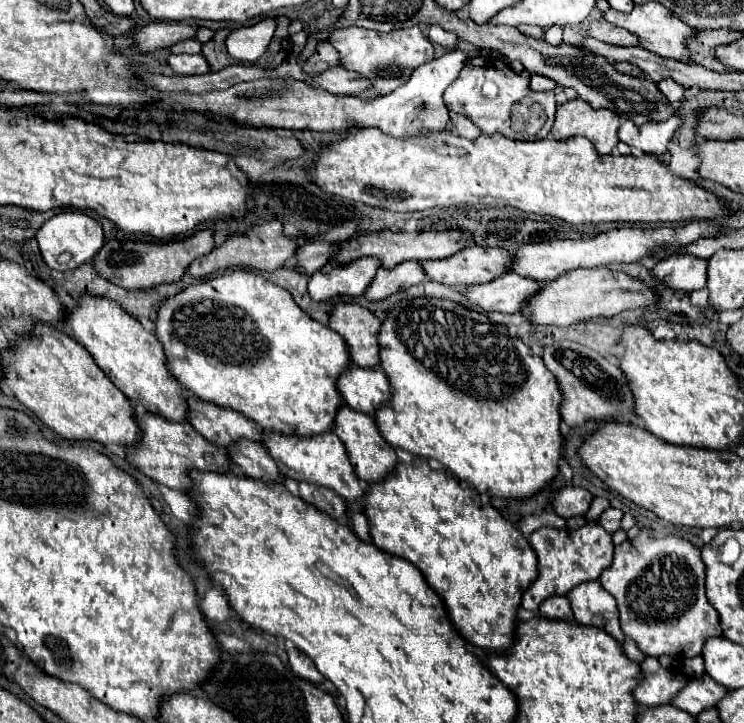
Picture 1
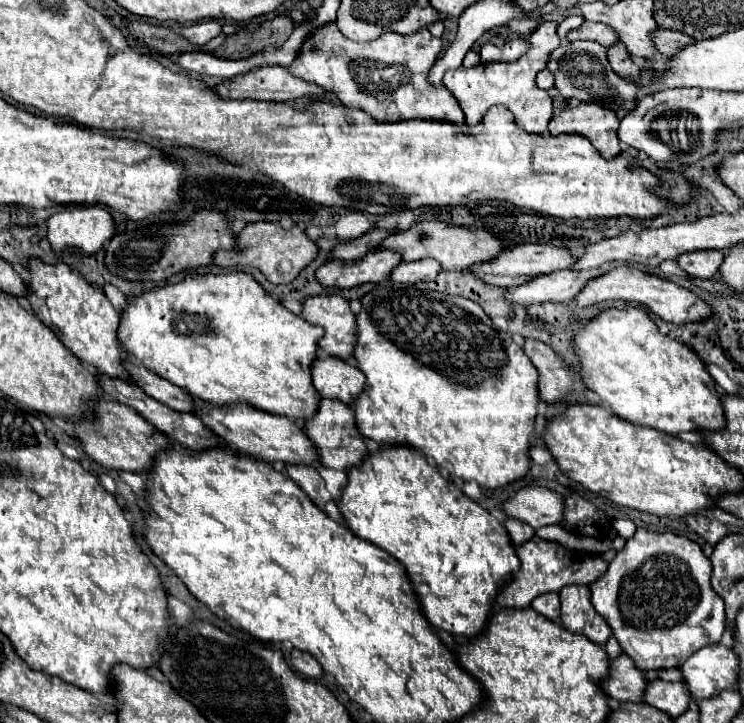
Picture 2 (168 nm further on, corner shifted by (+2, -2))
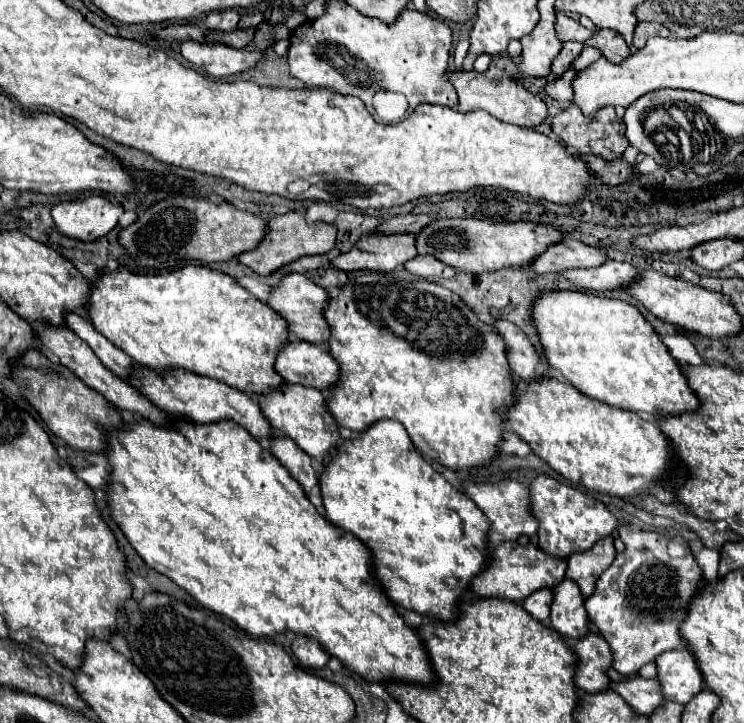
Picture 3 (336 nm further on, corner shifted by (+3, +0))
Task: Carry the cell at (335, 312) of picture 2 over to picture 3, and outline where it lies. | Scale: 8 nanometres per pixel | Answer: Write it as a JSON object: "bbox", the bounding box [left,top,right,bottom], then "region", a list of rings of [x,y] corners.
{"bbox":[266,274,328,348],"region":[[[286,274],[276,288],[270,290],[270,296],[266,300],[266,304],[286,320],[288,330],[300,338],[306,340],[310,344],[318,344],[322,348],[326,348],[328,342],[328,324],[324,324],[324,318],[320,316],[320,312],[324,310],[324,304],[328,304],[328,294],[324,288],[316,286],[312,280],[308,280],[302,274]]]}

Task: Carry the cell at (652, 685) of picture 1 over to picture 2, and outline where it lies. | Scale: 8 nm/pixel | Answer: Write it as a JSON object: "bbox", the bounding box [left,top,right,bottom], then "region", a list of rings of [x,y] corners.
{"bbox":[601,654,647,702],"region":[[[621,654],[617,660],[611,662],[611,674],[601,684],[607,696],[619,702],[643,702],[643,694],[647,690],[647,676],[643,670],[635,666],[635,662]]]}

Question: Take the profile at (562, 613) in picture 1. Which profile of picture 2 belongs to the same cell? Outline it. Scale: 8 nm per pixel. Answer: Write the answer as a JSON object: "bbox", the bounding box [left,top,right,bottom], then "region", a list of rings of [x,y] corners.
{"bbox":[531,592,561,622],"region":[[[555,592],[541,594],[539,598],[535,598],[535,600],[533,600],[531,608],[533,608],[535,612],[539,612],[541,616],[551,618],[553,622],[557,622],[557,620],[559,620],[559,616],[561,616],[561,602],[559,602],[559,594],[555,594]]]}

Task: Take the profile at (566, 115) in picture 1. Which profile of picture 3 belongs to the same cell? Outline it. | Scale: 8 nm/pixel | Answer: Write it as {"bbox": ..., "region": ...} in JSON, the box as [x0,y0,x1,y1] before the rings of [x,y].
{"bbox":[552,106,630,160],"region":[[[568,106],[566,110],[562,110],[554,120],[552,120],[552,132],[564,142],[564,146],[568,146],[568,150],[572,152],[580,152],[580,154],[594,154],[600,156],[604,160],[616,160],[624,154],[624,150],[630,146],[624,132],[626,126],[624,122],[616,116],[614,108],[602,108],[600,112],[596,112],[596,116],[584,116],[578,108]]]}

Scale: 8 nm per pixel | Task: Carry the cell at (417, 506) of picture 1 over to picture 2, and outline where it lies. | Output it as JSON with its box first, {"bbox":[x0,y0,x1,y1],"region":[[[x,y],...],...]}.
{"bbox":[339,446,521,636],"region":[[[409,446],[379,450],[367,456],[363,464],[353,468],[347,476],[349,484],[343,488],[339,510],[353,534],[373,542],[403,562],[413,586],[417,588],[423,614],[435,628],[453,636],[479,636],[489,622],[495,596],[503,590],[511,576],[521,572],[521,560],[505,526],[477,502],[467,498],[451,480],[443,478],[435,466],[427,464],[425,458],[419,456],[417,450],[409,450]]]}

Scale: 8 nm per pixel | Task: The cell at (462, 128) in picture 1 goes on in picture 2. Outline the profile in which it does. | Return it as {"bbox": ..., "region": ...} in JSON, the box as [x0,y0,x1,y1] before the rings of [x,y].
{"bbox":[289,24,463,126],"region":[[[327,24],[313,30],[305,40],[297,60],[289,66],[289,72],[327,88],[343,106],[359,108],[377,120],[421,118],[463,126],[463,114],[455,96],[449,94],[445,86],[433,88],[427,82],[429,66],[433,66],[441,48],[441,38],[431,36],[429,28],[411,36],[389,32],[373,42],[353,42],[345,38],[335,24]]]}

